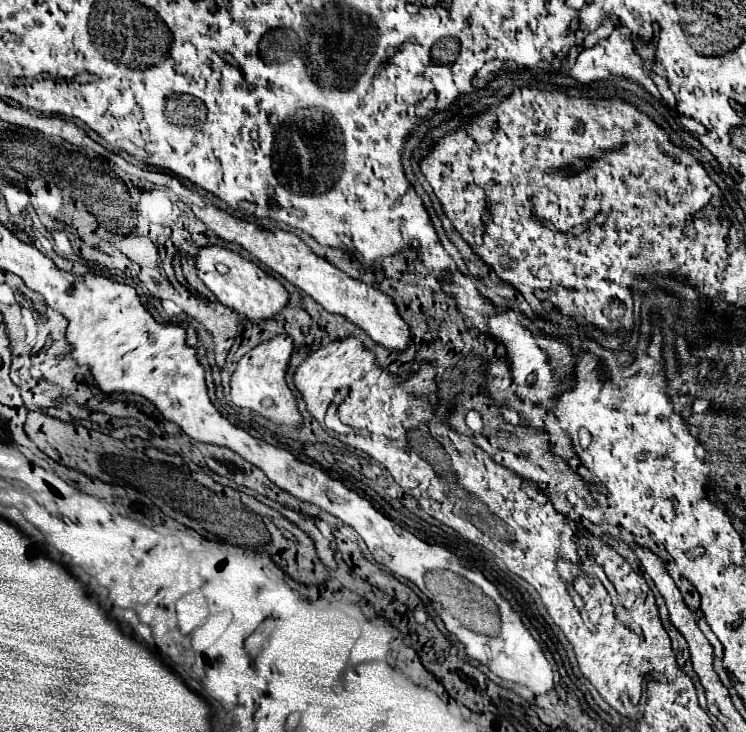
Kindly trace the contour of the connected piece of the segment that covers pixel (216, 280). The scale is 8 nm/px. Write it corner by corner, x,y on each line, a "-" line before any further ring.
222,245
200,247
194,255
194,261
196,261
198,279
216,295
216,299
248,321
254,323
266,321
288,303
288,291
270,273
266,273
256,263
244,259
240,253
228,247

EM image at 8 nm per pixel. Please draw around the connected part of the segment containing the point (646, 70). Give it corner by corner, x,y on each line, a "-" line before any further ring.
616,25
616,29
612,31
612,35
606,41
596,43
592,49
580,49
574,67
570,69
569,75
578,79
580,83
592,83
592,81
600,81
606,77
624,77
628,81
636,81
642,87
646,87
648,91
652,89
652,77
650,77
650,67
648,61
644,61
638,51
634,49
634,37
630,37
630,33
622,33
622,25

